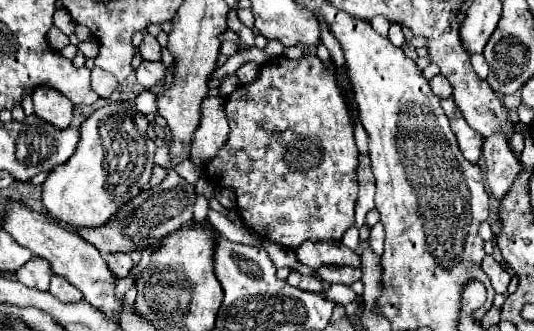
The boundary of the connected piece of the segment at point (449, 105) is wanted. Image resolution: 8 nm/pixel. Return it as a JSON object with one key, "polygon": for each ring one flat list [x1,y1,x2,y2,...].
{"polygon":[[451,98,441,102,445,114,451,120,451,128,459,140,459,150,463,152,463,156,469,162,477,162,481,158,481,146,483,146,483,136,479,136,479,132,471,130,469,124,465,124,465,118,461,116,459,108,455,106,455,102]]}

